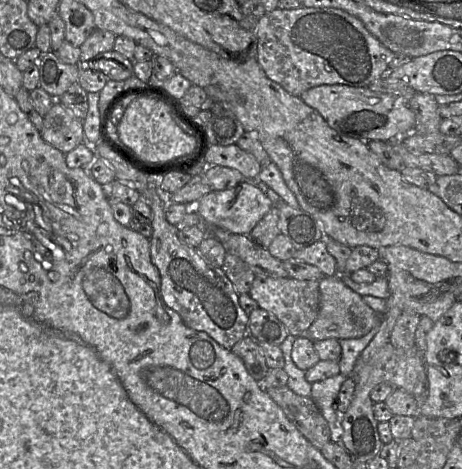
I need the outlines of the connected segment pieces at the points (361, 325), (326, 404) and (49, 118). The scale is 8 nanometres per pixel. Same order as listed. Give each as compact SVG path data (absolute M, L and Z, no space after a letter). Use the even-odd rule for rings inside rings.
M339 275L321 278L319 292L320 302L317 318L305 332L305 335L302 335L311 341L361 338L380 324L381 315L373 311L364 302L363 297L349 288Z
M338 374L331 378L311 384L311 398L323 417L335 427L340 414L336 410L336 399L344 380L344 375Z
M58 101L43 116L40 135L49 145L68 153L84 142L83 122Z

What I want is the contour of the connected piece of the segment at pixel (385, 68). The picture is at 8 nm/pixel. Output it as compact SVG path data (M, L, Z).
M300 7L277 8L258 19L256 59L269 79L288 93L300 95L319 85L346 85L368 87L389 71L392 52L384 47L355 16L335 8Z

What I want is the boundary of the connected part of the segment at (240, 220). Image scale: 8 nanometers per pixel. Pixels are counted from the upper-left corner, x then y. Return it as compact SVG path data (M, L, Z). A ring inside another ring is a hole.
M250 180L221 191L211 191L193 207L208 228L220 228L232 234L249 235L256 224L274 207L271 200Z

